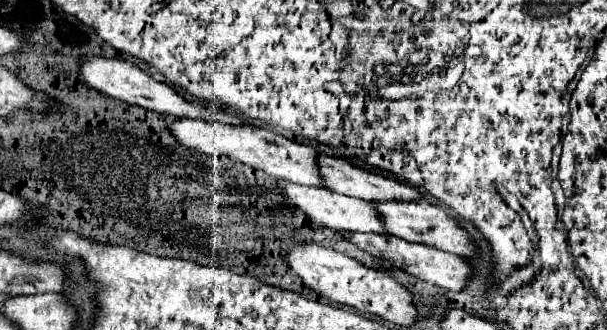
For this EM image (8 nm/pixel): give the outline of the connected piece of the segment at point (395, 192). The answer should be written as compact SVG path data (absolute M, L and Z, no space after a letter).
M318 153L316 165L320 165L322 187L326 187L330 191L336 191L336 193L342 193L342 195L350 195L350 197L364 199L364 201L392 201L392 199L408 199L410 201L410 199L420 197L410 185L398 183L394 179L382 177L382 175L372 173L368 169L362 169L358 165L352 165L350 161L342 159L342 157L332 157L332 155L326 155L326 153Z

